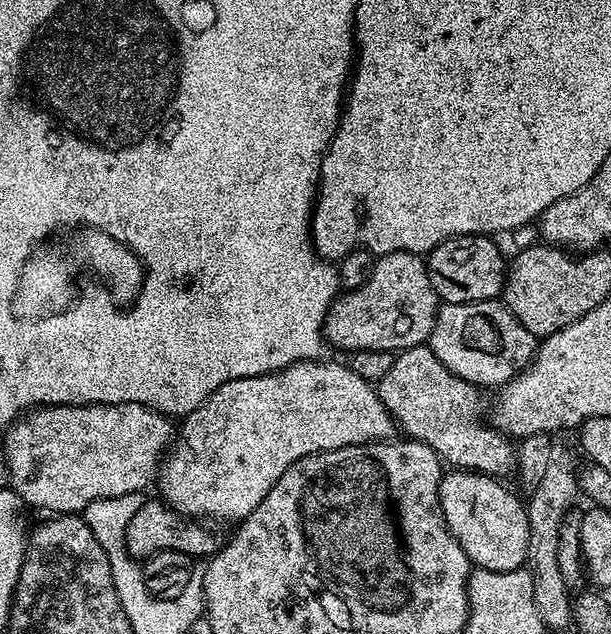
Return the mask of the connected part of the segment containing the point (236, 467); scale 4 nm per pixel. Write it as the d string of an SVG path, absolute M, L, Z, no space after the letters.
M319 358L298 360L296 364L291 364L288 368L281 368L278 372L266 372L260 376L246 376L245 378L230 380L222 384L204 404L197 406L195 410L190 412L182 421L183 429L180 432L178 429L169 451L164 455L159 465L157 485L159 484L160 493L158 492L158 495L163 503L177 509L182 516L198 518L203 522L211 522L207 520L235 520L234 522L242 522L265 498L265 494L269 494L269 490L273 490L273 486L277 486L281 474L285 474L285 470L289 470L289 466L293 466L301 458L312 456L318 452L328 452L334 448L344 448L350 444L390 441L396 435L397 425L391 419L387 407L381 402L378 391L368 384L365 378L361 378L356 374L346 363L322 364L321 361L322 359Z

